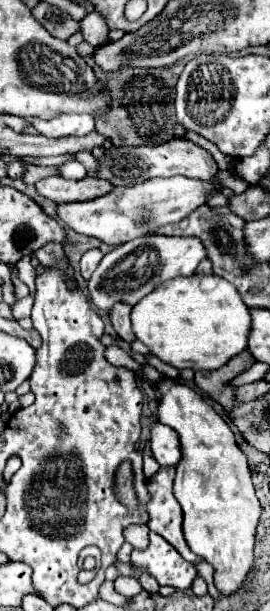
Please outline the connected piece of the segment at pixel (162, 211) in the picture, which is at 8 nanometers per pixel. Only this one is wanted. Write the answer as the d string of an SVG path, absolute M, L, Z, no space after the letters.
M218 174L214 176L214 180L190 180L186 176L152 178L134 186L116 186L112 188L112 192L98 196L96 200L60 204L58 216L64 220L68 228L74 228L80 234L94 236L110 246L120 246L128 240L146 236L154 232L156 228L184 220L198 206L206 204L210 194L222 192L222 190L224 186Z

